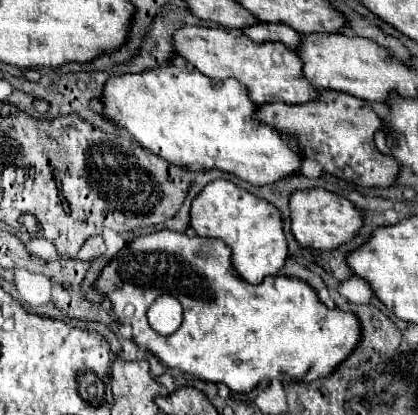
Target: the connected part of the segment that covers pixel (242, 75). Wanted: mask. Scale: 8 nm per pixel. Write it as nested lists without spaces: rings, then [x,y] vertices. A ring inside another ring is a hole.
[[[184,26],[174,34],[176,54],[190,60],[202,74],[226,80],[236,78],[242,82],[250,98],[258,104],[266,102],[286,102],[302,104],[318,100],[320,90],[306,82],[302,72],[302,60],[296,50],[286,48],[282,42],[254,42],[246,34],[234,34],[224,28],[202,28],[202,26]]]

